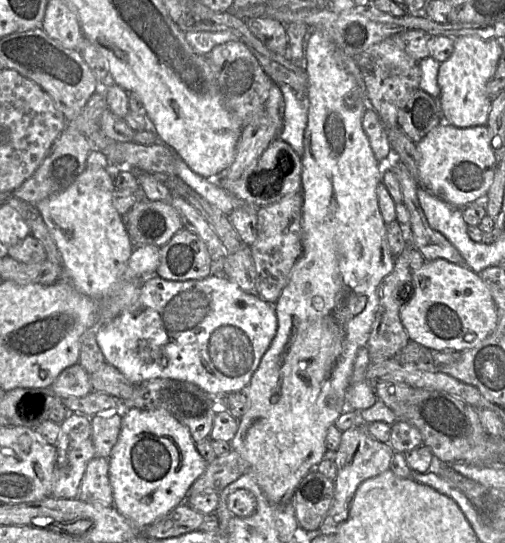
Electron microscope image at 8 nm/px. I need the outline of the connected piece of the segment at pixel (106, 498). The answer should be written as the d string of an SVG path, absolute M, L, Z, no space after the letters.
M96 456L89 462L81 482L78 499L86 503L113 506L107 458Z

